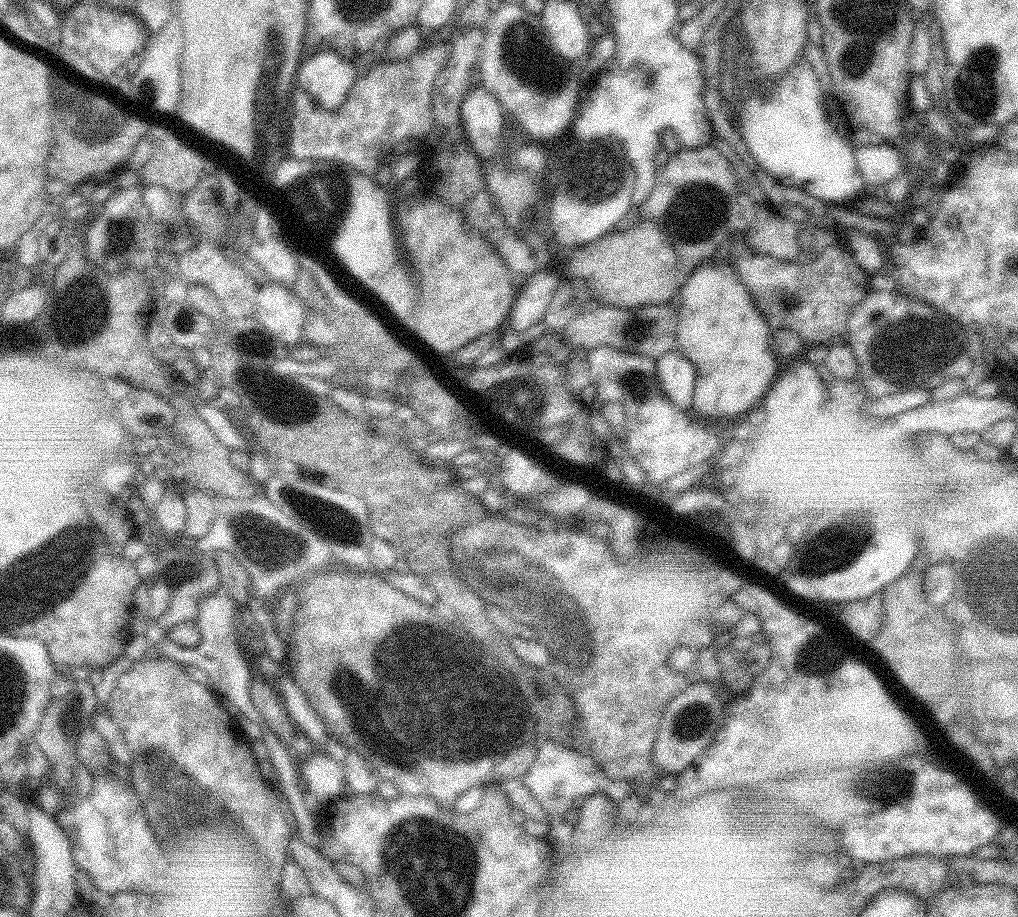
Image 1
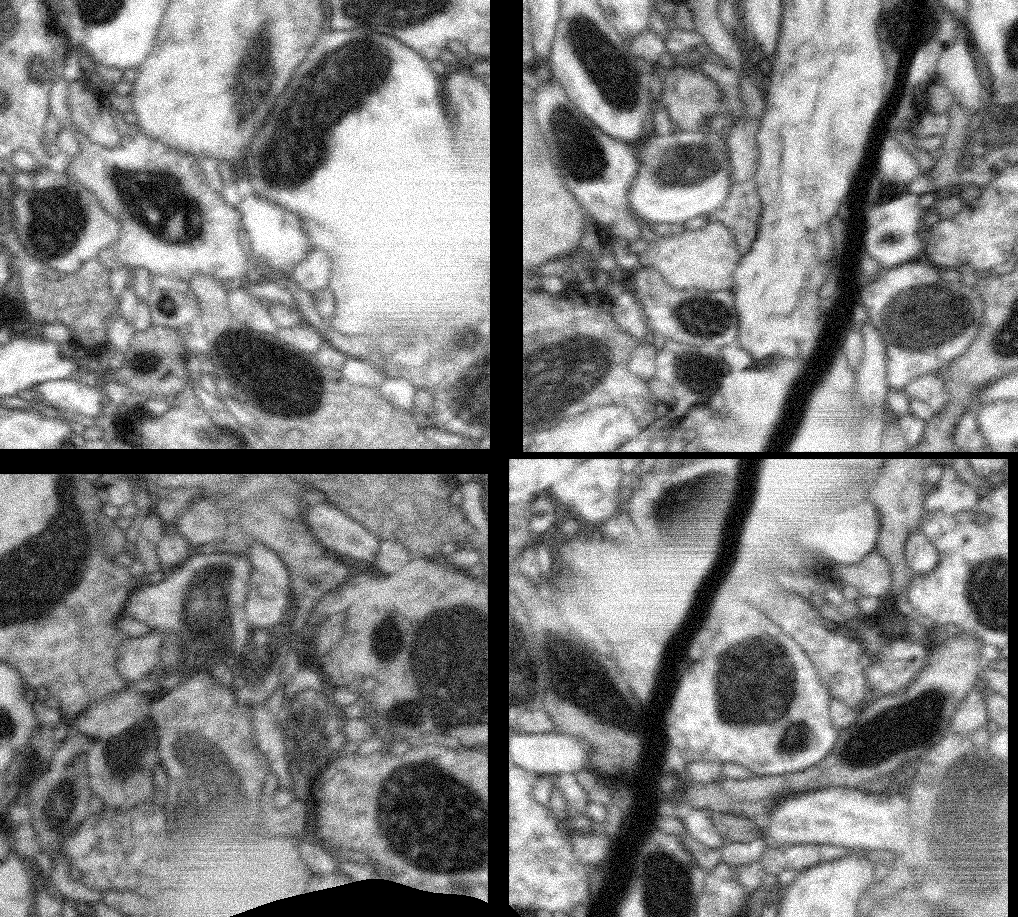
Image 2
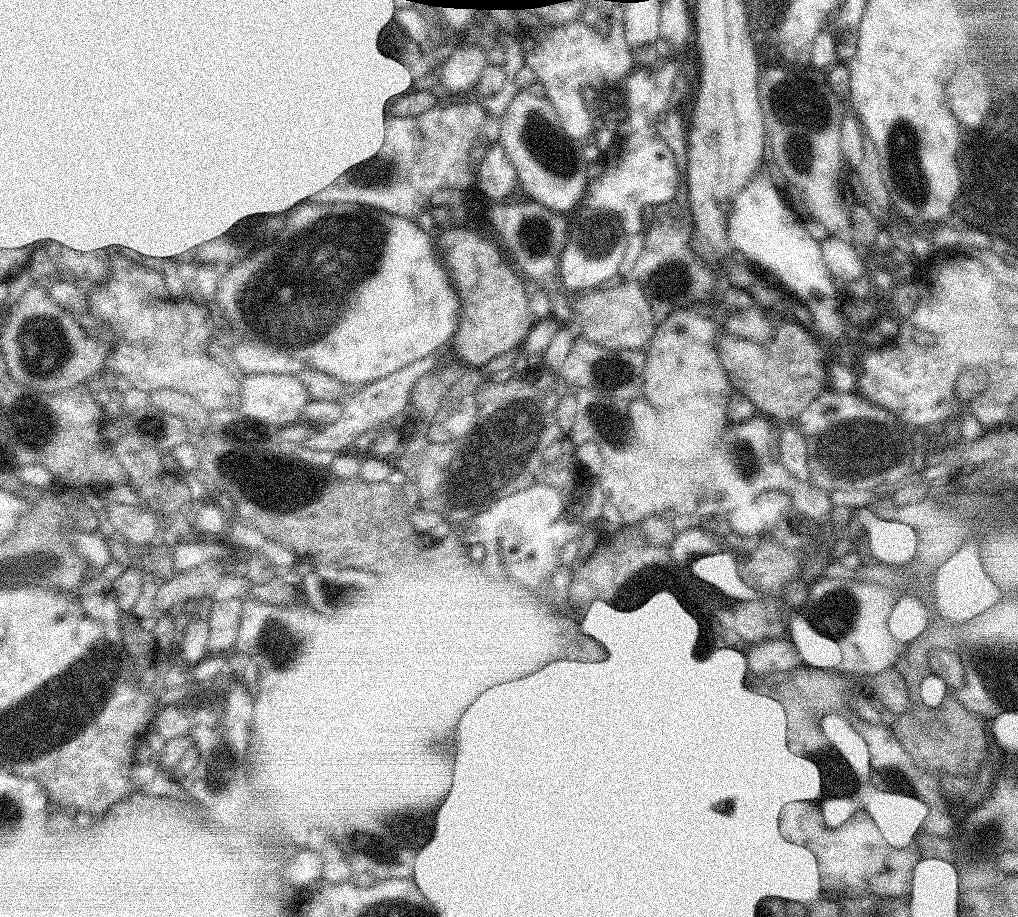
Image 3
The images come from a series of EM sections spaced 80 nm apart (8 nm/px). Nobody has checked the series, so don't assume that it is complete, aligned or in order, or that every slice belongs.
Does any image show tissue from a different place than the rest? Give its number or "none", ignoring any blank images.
none

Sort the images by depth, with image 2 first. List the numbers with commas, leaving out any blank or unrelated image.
2, 3, 1

